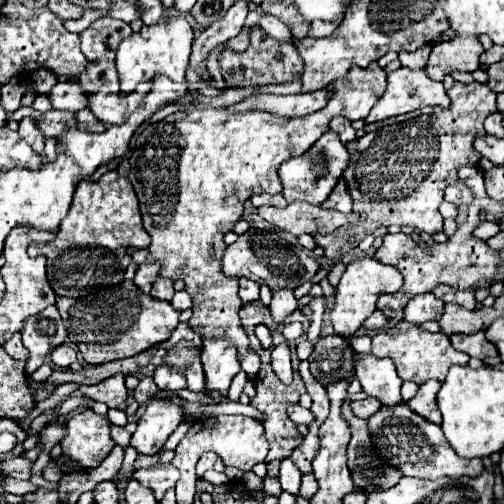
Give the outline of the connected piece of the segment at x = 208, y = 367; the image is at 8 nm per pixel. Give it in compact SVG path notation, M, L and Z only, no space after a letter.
M203 340L201 364L205 372L203 392L207 396L211 392L225 396L233 376L241 370L241 364L237 362L237 350L233 348L231 340Z

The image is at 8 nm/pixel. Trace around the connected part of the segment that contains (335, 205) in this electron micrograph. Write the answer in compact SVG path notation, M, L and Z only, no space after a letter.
M341 178L335 186L335 190L331 192L331 196L321 204L321 208L333 208L333 210L339 210L343 214L349 214L351 212L351 196L347 192L347 184L345 180Z

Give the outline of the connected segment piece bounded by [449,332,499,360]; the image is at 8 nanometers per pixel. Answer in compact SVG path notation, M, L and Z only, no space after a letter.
M477 332L477 334L471 334L471 336L465 336L465 334L453 334L451 338L451 344L455 348L459 348L461 352L469 354L469 356L475 356L475 358L487 358L487 356L497 356L497 348L485 338L483 332Z

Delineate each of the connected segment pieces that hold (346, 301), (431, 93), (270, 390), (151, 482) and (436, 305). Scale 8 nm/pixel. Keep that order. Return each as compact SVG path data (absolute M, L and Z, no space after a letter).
M363 258L357 262L347 264L347 270L343 272L337 288L335 288L335 306L329 314L331 324L335 332L343 338L353 336L361 324L375 312L375 302L381 294L393 294L403 286L403 276L387 264L381 264L375 258Z
M399 68L387 76L387 90L375 104L375 108L371 108L365 122L371 124L377 120L419 110L423 106L449 108L449 104L451 100L445 94L443 84L431 80L423 68Z
M261 362L261 370L255 376L255 388L257 388L257 394L251 400L251 406L255 406L257 410L261 410L267 416L265 422L263 422L265 436L269 440L269 454L267 454L267 458L277 458L277 460L289 458L291 452L301 444L303 438L301 436L297 437L299 432L297 432L295 424L289 420L289 416L287 416L287 406L299 402L299 396L305 392L305 386L303 386L303 382L293 382L289 386L283 384L275 376L275 372L271 370L271 362Z
M173 464L165 466L153 466L147 470L137 470L135 480L143 484L145 488L153 490L155 500L161 500L169 488L173 488L179 480L179 470Z
M433 294L415 296L405 308L405 320L417 326L425 322L437 322L441 314L443 314L443 302L437 300Z

